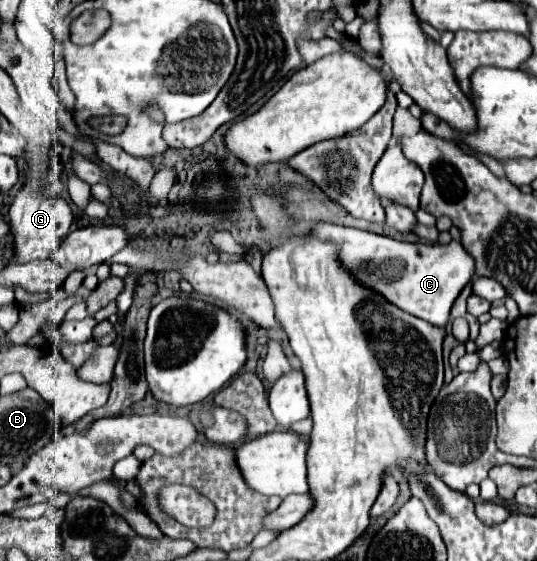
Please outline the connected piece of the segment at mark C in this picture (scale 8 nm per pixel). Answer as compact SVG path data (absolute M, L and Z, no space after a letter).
M316 223L314 235L338 245L340 263L356 277L356 281L360 281L360 285L380 293L398 309L436 327L444 327L448 323L454 299L476 273L472 255L462 247L460 241L452 241L450 245L406 243L334 223Z

